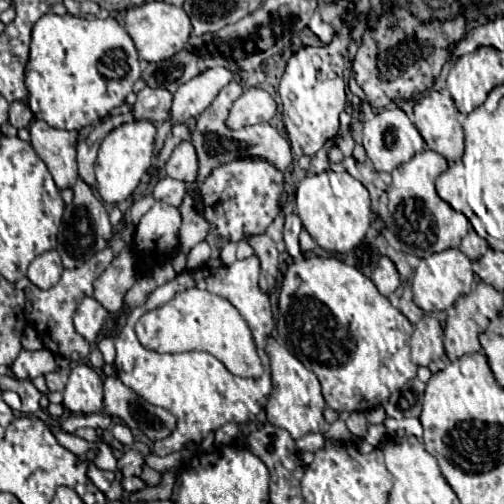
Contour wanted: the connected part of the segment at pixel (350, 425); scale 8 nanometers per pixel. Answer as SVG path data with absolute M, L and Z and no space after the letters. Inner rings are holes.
M351 413L351 417L347 419L347 429L355 435L355 437L365 437L367 433L367 419L363 413Z

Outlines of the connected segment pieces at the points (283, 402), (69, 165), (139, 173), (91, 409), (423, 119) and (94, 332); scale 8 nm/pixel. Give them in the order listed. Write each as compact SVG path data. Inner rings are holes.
M269 337L269 357L271 357L271 377L273 377L273 395L269 397L269 403L265 407L269 423L287 429L293 439L299 439L307 433L325 431L327 429L323 417L325 399L321 395L321 385L317 375L305 369L303 363L297 357L293 357L285 349L285 345L277 343L273 337Z
M33 121L29 127L31 145L45 161L53 181L59 189L73 187L77 181L77 139L79 131L61 131L49 127L45 121Z
M131 121L115 127L101 143L97 163L95 163L95 177L97 177L97 191L105 203L119 203L127 199L135 187L139 185L141 177L147 173L153 161L153 141L155 141L155 127L151 121Z
M87 363L73 365L63 397L63 405L73 413L99 413L103 407L103 379Z
M429 91L415 103L417 131L421 131L427 147L447 161L463 157L463 129L457 117L459 111L447 91Z
M85 297L77 307L75 313L75 329L79 335L83 335L89 343L95 343L103 323L107 319L107 311L99 305L93 297Z

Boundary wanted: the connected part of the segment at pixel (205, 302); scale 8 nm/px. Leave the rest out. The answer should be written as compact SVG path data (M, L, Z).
M187 289L177 293L167 305L145 313L135 333L141 345L159 353L181 353L181 351L207 351L215 355L233 375L239 377L261 377L263 365L257 355L257 347L241 313L223 297L209 291Z

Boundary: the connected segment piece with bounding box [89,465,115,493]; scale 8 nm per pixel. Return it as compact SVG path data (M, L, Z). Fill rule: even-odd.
M95 465L89 467L89 477L91 477L91 481L93 481L93 483L103 491L103 493L109 491L111 481L115 479L115 475L113 475L111 471L101 471L101 469L97 469Z

